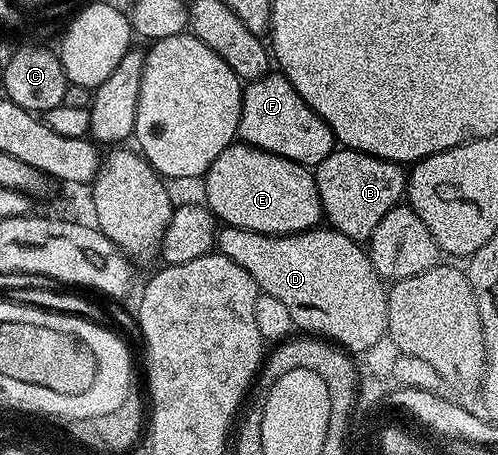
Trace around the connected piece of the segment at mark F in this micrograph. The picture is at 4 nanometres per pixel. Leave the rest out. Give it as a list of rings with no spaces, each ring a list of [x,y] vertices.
[[[270,71],[244,86],[237,137],[246,145],[254,145],[256,149],[286,157],[306,167],[316,167],[335,148],[331,127],[327,127],[324,119],[279,71]]]

